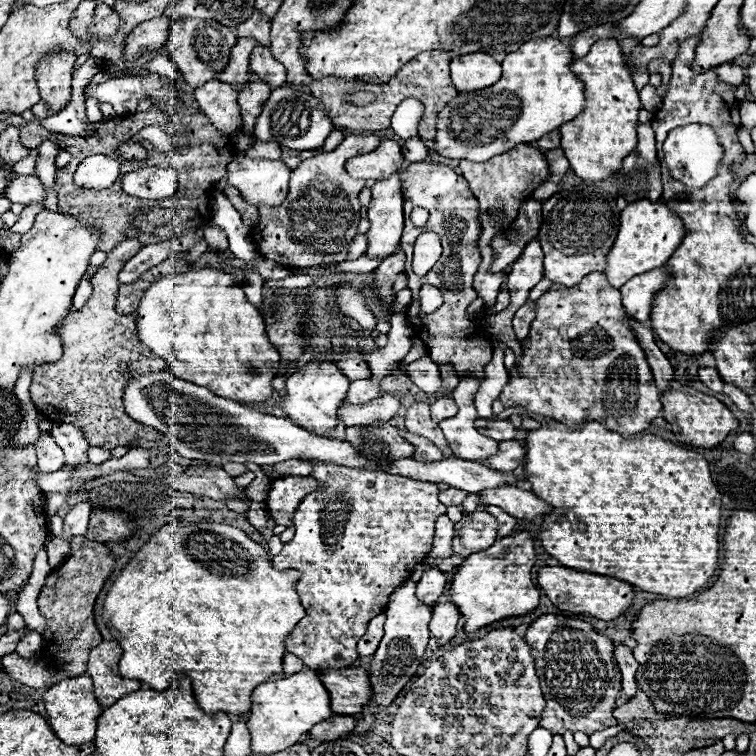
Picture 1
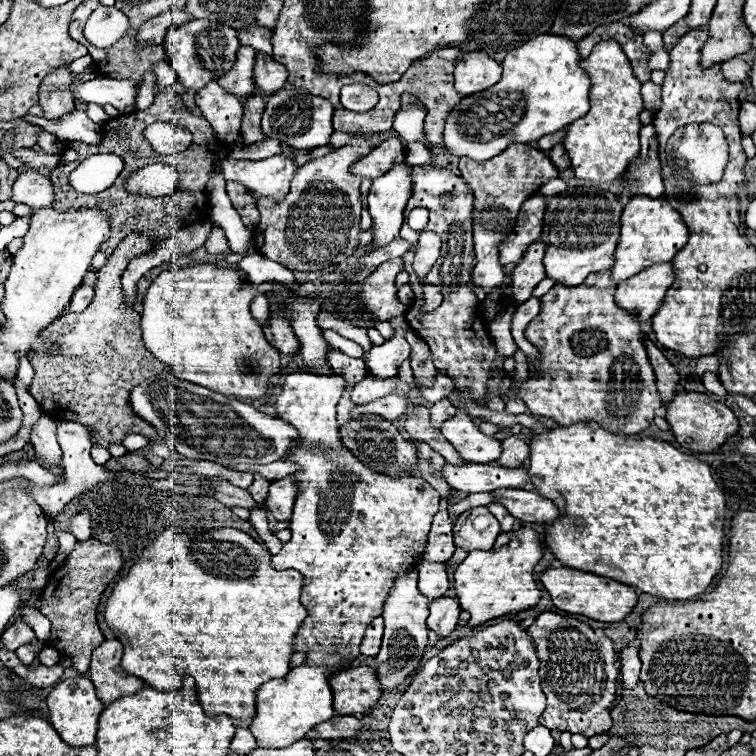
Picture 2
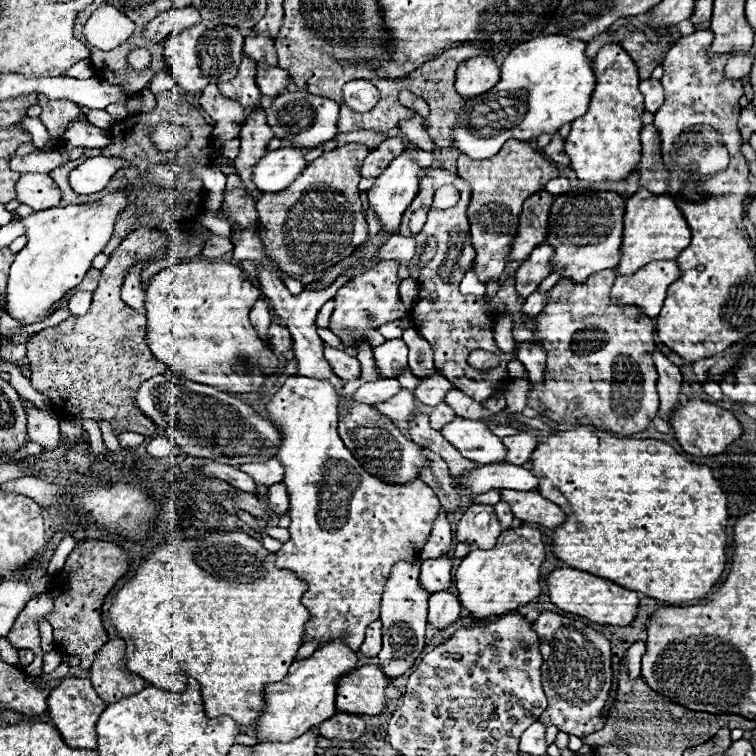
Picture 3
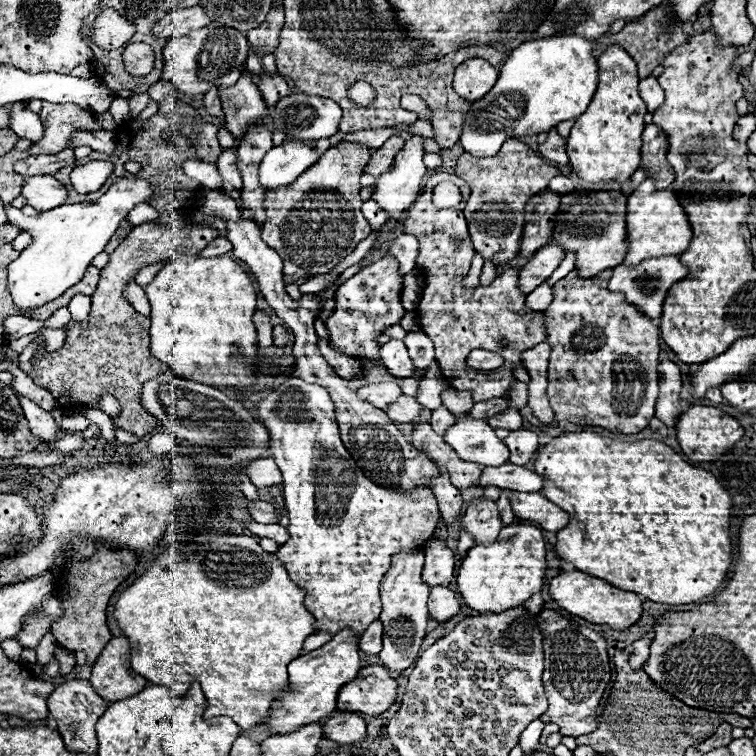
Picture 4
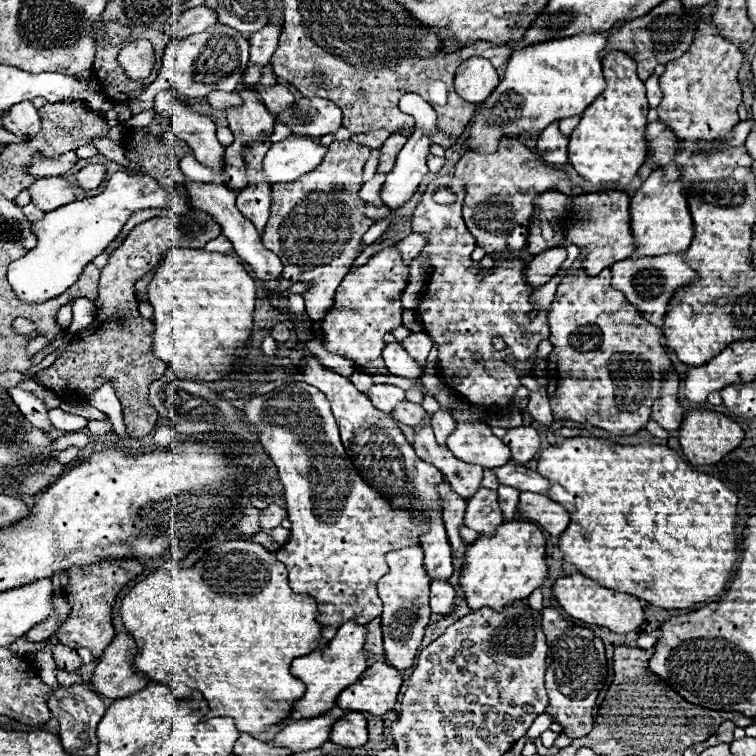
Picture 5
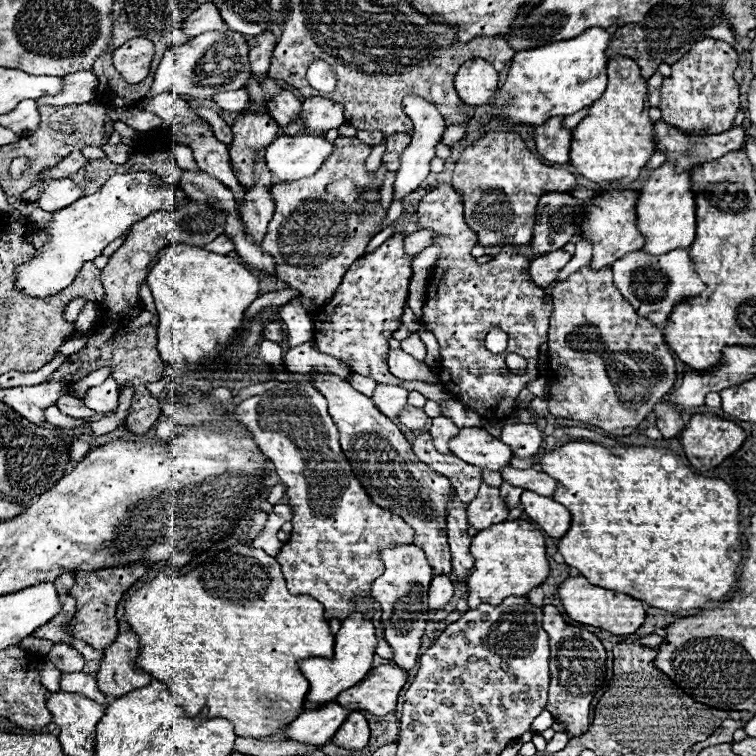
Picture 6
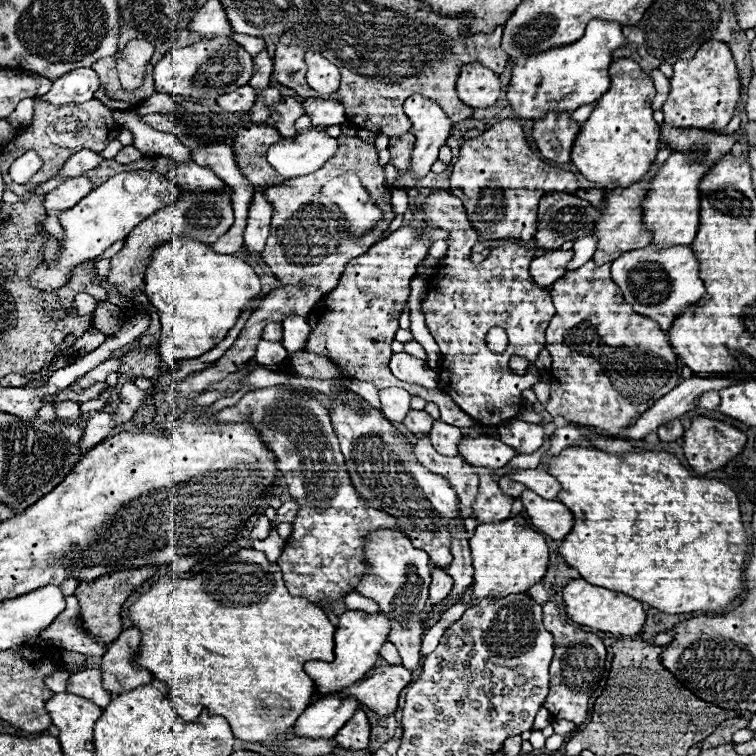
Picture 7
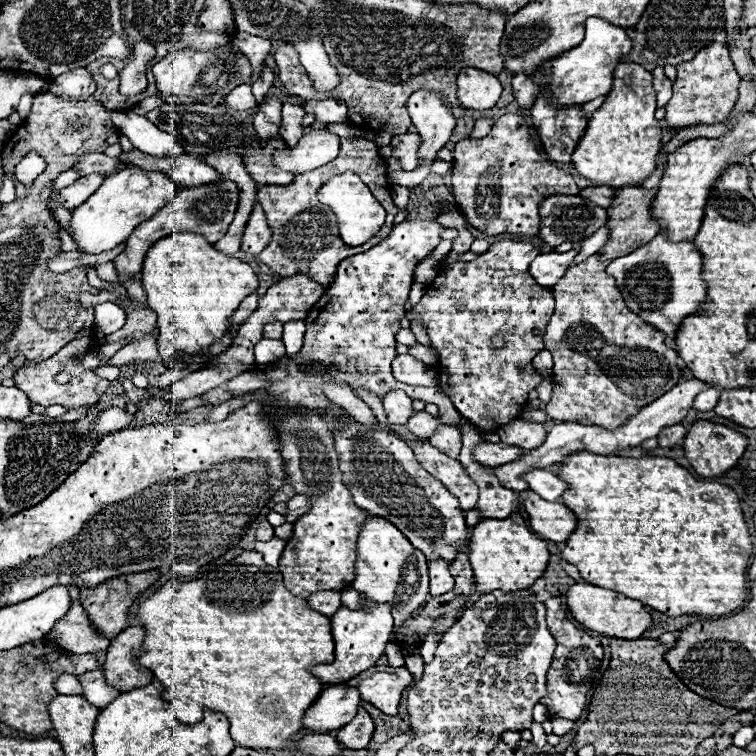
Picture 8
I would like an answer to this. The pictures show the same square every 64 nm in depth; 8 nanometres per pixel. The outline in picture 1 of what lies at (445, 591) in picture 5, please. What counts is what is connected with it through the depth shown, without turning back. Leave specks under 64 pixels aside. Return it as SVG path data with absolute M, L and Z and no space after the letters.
M438 602L432 606L432 618L430 618L430 632L436 636L438 646L450 642L456 634L456 624L460 620L460 612L456 604L452 602Z

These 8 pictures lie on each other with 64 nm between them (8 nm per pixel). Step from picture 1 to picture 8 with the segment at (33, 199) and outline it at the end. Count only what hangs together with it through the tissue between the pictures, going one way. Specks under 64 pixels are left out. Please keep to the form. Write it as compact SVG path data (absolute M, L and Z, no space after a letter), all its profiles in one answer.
M90 174L90 176L82 176L80 180L76 180L72 186L62 188L60 190L60 202L66 208L78 208L80 204L84 204L104 182L102 174Z

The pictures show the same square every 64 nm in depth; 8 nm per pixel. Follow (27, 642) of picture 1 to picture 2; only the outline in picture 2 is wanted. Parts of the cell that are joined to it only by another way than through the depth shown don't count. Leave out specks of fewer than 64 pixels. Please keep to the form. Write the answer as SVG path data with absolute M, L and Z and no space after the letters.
M36 642L36 644L20 646L20 648L16 650L16 654L18 654L18 658L20 658L22 664L30 664L30 662L36 658L36 654L38 654L40 650L42 650L42 642Z

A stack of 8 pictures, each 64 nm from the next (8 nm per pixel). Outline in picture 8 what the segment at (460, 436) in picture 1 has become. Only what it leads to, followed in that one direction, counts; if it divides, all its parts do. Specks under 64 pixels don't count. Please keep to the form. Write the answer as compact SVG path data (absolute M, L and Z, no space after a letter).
M482 442L478 448L474 448L474 458L482 464L482 466L490 466L490 468L496 468L500 464L508 464L516 458L520 458L524 454L522 448L518 446L508 446L504 442L500 444L488 444L488 442Z

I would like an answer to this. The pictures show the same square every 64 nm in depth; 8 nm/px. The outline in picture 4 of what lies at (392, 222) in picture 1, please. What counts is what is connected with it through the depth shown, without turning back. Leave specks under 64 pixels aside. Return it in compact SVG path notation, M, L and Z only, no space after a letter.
M412 136L406 140L404 148L396 154L394 164L388 172L378 178L374 200L382 210L388 212L392 220L398 220L402 210L408 210L416 200L420 190L420 180L426 174L426 166L422 162L424 156L424 138Z

